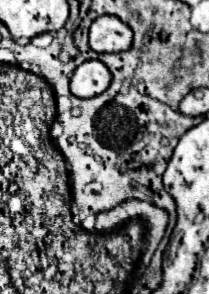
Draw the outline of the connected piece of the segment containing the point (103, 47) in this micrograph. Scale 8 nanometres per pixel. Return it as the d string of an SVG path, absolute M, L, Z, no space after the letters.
M100 16L90 26L90 48L94 52L126 52L132 48L132 30L116 16Z

